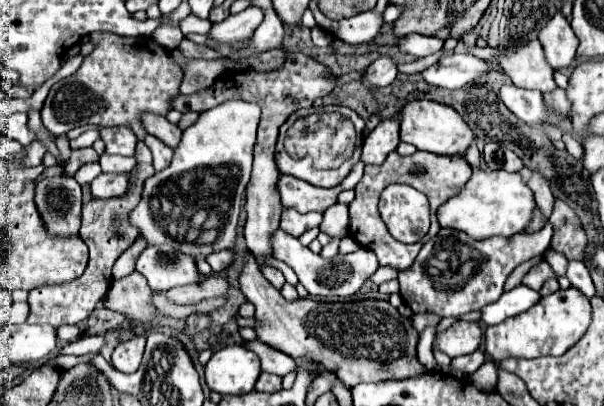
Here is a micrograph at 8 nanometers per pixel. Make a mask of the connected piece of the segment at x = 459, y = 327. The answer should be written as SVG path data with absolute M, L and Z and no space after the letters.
M455 321L449 329L441 331L433 343L433 349L453 357L473 353L479 343L481 343L481 329L477 323L465 323L465 321Z

